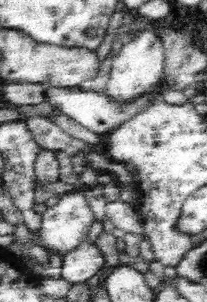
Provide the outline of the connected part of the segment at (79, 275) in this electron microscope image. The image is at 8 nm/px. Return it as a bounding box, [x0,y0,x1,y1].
[62,243,106,285]

